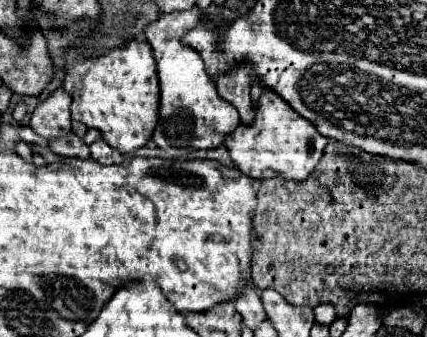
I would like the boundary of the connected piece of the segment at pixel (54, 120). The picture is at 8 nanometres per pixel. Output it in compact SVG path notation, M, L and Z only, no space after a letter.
M62 87L56 89L46 101L42 101L34 109L30 117L30 127L46 139L66 135L72 129L70 103L72 103L72 97Z

